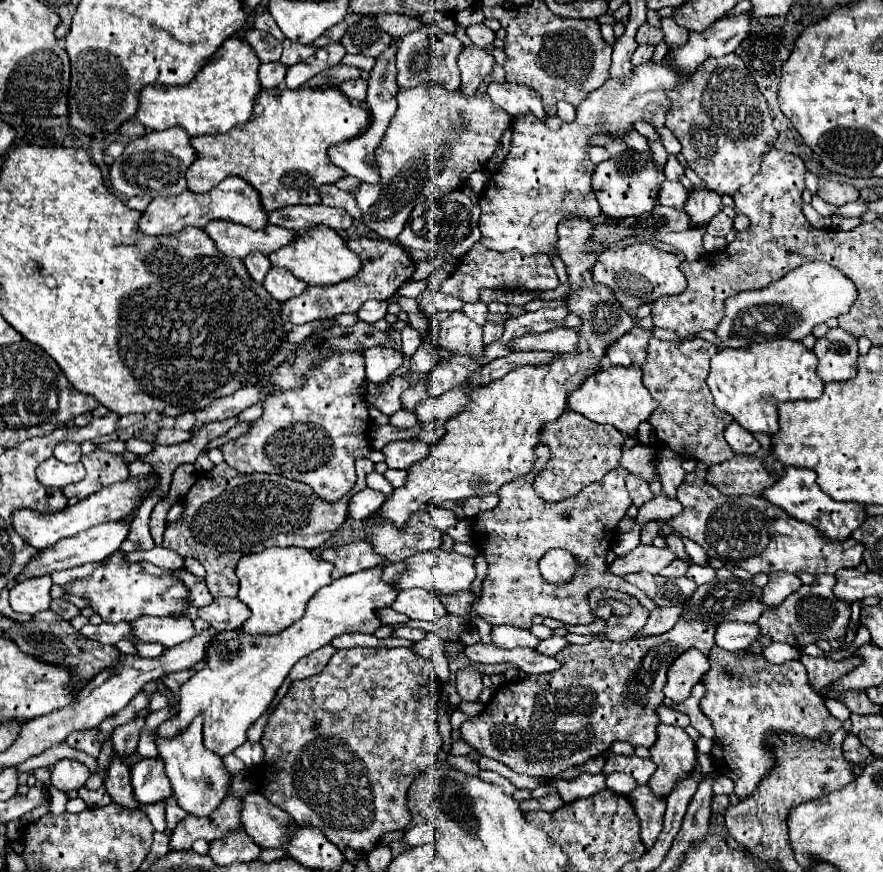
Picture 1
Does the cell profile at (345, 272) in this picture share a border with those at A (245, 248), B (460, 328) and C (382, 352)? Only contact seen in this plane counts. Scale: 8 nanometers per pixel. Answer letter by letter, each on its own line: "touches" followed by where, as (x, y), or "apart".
A: touches (284, 245)
B: apart
C: apart

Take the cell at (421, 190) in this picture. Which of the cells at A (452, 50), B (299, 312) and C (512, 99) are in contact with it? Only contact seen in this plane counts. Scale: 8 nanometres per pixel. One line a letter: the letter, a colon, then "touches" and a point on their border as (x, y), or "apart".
A: touches (432, 84)
B: touches (388, 239)
C: touches (498, 105)

